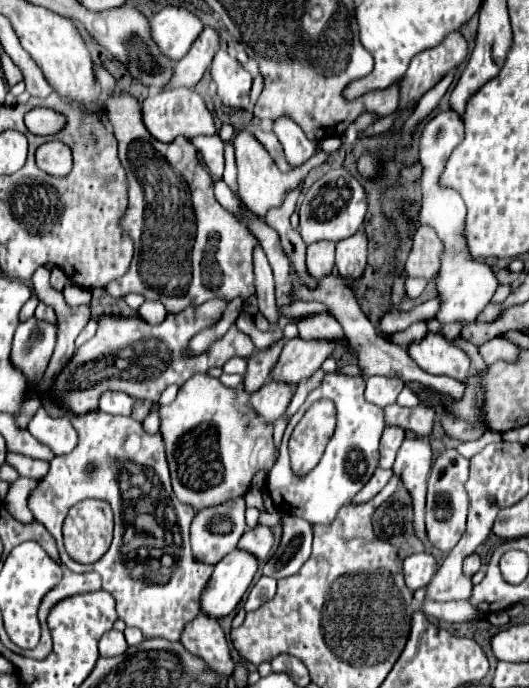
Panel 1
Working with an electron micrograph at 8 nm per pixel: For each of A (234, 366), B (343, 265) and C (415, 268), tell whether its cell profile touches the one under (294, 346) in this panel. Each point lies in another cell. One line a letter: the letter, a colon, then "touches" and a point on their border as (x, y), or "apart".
A: apart
B: apart
C: apart

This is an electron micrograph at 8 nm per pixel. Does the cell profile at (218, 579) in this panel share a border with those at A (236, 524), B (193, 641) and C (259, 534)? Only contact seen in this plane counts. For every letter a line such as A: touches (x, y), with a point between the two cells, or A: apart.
A: touches (224, 556)
B: touches (209, 616)
C: touches (250, 553)

